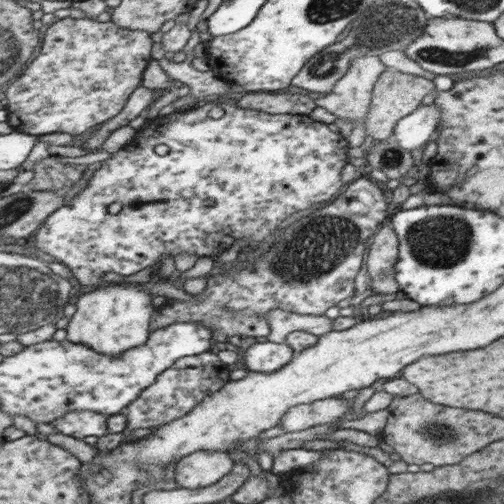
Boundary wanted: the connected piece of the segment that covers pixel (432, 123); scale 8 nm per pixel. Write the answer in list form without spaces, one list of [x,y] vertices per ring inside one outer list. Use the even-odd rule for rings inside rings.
[[[434,103],[418,107],[396,124],[393,136],[406,150],[418,150],[430,140],[441,121],[440,107]]]

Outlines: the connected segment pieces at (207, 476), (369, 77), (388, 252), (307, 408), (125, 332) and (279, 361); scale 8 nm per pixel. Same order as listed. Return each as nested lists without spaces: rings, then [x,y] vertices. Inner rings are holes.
[[[200,450],[180,459],[175,467],[177,487],[195,489],[216,483],[235,462],[227,452]]]
[[[362,56],[354,58],[352,61],[346,60],[343,65],[347,71],[342,75],[342,78],[335,84],[335,88],[332,89],[324,97],[316,99],[316,106],[322,106],[326,108],[328,112],[335,114],[340,119],[351,119],[355,122],[356,127],[349,136],[347,136],[347,142],[351,151],[359,147],[366,137],[367,133],[363,128],[363,120],[368,115],[368,107],[370,107],[370,101],[372,100],[372,89],[376,84],[378,77],[387,69],[385,64],[382,64],[380,58],[372,58],[372,56]]]
[[[389,222],[382,224],[372,236],[366,256],[366,268],[371,276],[371,288],[378,294],[394,294],[400,290],[395,278],[399,240]]]
[[[328,398],[316,400],[310,404],[296,405],[282,415],[278,426],[284,432],[289,433],[320,424],[332,423],[338,417],[342,417],[346,413],[348,405],[352,404],[353,402],[348,399]]]
[[[115,282],[114,286],[89,290],[76,299],[76,312],[65,330],[67,342],[113,358],[142,347],[150,339],[150,314],[156,312],[152,299],[152,292],[140,290],[136,284]]]
[[[269,341],[256,343],[243,353],[244,363],[249,371],[266,374],[280,370],[289,364],[296,354],[286,343],[275,344]]]

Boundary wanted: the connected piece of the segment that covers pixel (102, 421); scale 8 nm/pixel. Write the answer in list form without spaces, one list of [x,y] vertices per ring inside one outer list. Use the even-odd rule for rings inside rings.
[[[68,411],[50,424],[56,432],[72,438],[100,437],[108,433],[108,415],[96,411]]]

